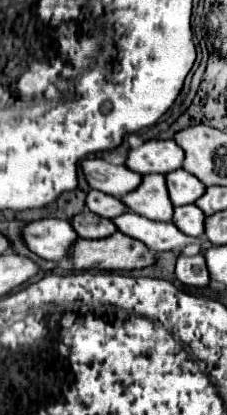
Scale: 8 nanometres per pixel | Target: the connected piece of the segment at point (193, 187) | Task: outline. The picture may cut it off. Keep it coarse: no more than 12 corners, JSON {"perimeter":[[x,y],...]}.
{"perimeter":[[185,169],[167,173],[173,205],[195,203],[205,185]]}

